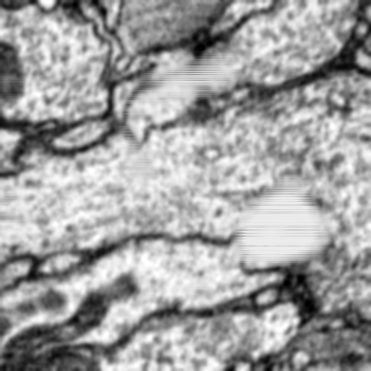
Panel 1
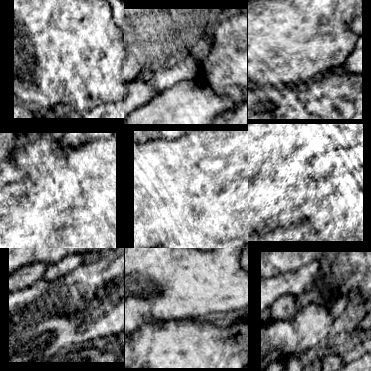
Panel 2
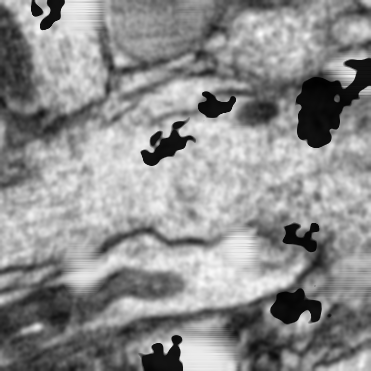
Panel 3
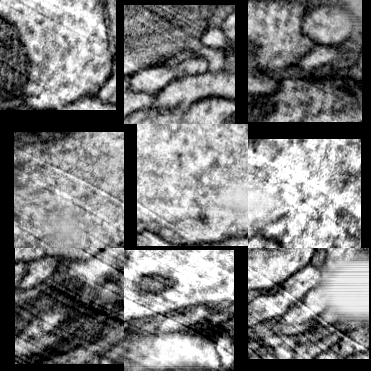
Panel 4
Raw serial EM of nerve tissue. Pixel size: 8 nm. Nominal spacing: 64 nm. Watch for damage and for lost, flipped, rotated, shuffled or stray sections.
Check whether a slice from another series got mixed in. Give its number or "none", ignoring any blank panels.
none

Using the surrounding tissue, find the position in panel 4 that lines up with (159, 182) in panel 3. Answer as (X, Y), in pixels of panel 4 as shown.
(174, 189)

